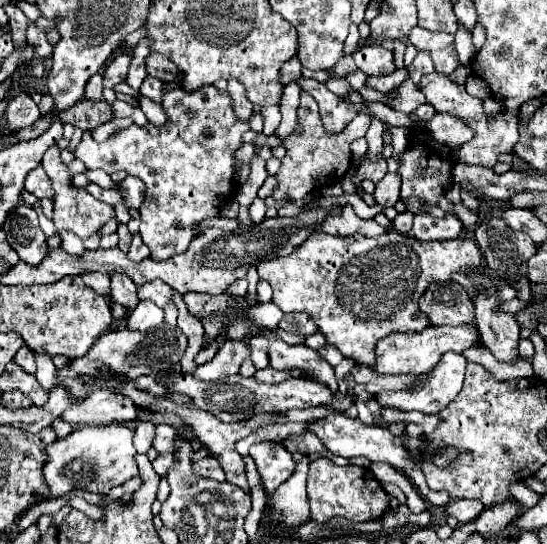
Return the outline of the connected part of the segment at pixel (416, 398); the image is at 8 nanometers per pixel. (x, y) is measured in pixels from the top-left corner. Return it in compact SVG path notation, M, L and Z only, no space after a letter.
M447 351L441 361L429 371L425 373L425 381L413 381L403 389L395 389L395 391L379 391L379 395L375 395L375 399L383 405L383 407L397 407L401 411L423 411L423 413L437 413L443 407L447 407L451 403L451 399L457 395L457 391L461 391L461 383L465 377L465 367L467 367L467 359L461 353L453 353Z

